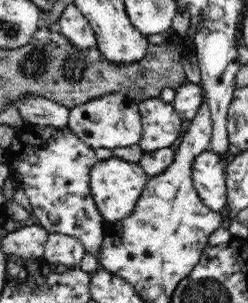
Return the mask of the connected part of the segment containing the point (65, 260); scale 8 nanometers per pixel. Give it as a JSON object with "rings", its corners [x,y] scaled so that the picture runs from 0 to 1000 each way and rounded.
{"rings":[[[206,769],[181,802],[169,855],[198,871],[266,875],[274,884],[323,878],[323,861],[351,835],[335,802],[302,782],[246,769]]]}

